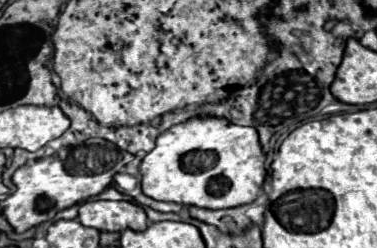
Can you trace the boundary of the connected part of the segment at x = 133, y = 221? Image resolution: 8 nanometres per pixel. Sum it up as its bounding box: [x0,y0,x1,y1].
[79,200,149,232]

